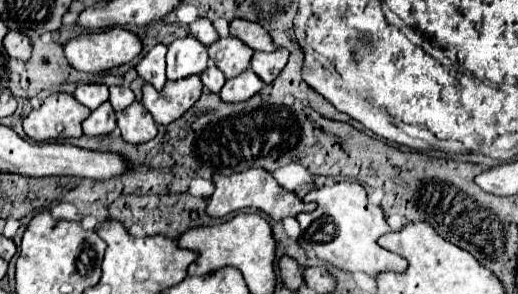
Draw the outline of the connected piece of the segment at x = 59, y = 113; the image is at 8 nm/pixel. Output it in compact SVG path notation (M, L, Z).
M52 93L40 109L34 109L24 119L24 133L34 141L56 141L82 137L82 121L90 115L90 109L82 107L68 93Z

